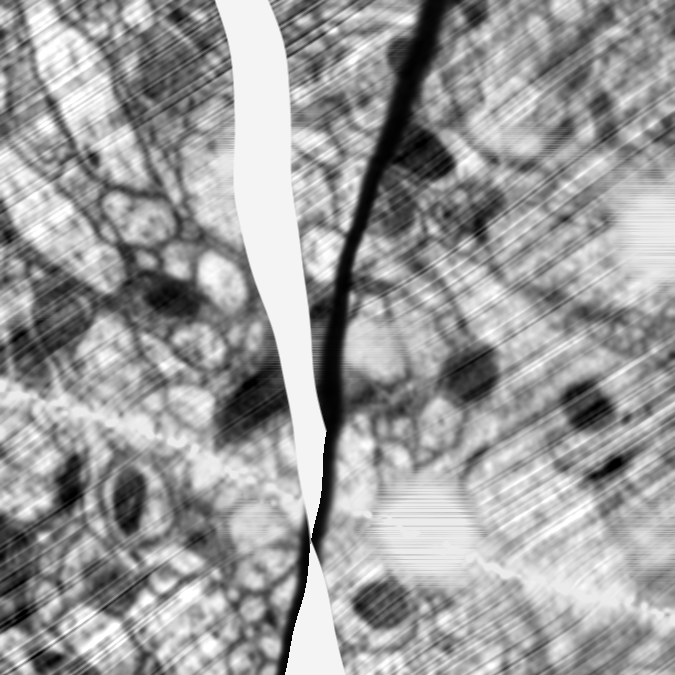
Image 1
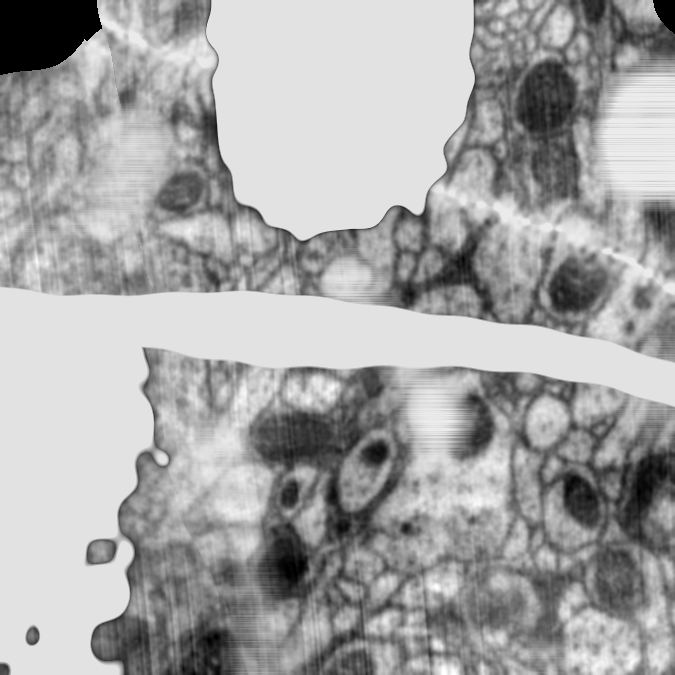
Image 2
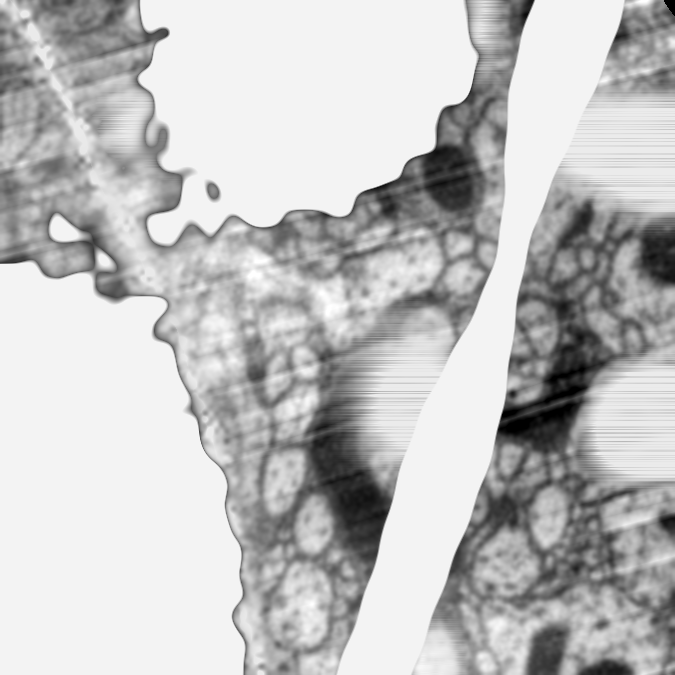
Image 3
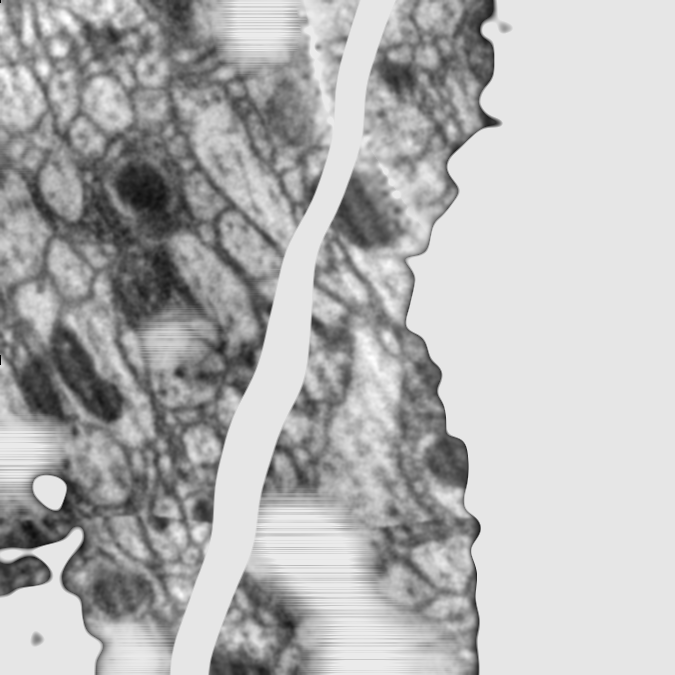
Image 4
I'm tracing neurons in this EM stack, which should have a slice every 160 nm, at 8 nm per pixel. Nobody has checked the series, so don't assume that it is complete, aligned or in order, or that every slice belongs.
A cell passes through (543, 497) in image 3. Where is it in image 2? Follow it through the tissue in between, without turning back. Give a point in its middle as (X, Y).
(548, 421)

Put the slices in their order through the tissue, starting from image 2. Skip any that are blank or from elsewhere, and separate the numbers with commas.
2, 4, 1, 3

